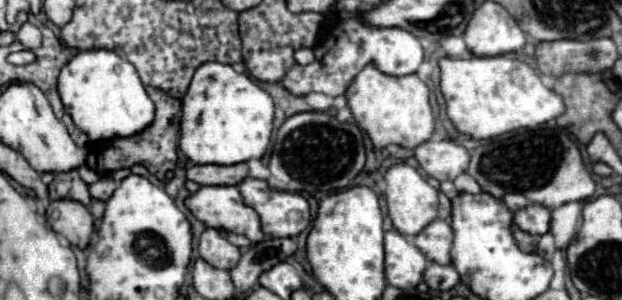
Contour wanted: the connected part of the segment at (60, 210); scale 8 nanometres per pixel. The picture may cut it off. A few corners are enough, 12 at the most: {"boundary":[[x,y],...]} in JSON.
{"boundary":[[53,201],[47,223],[71,245],[87,247],[93,217],[79,201]]}

